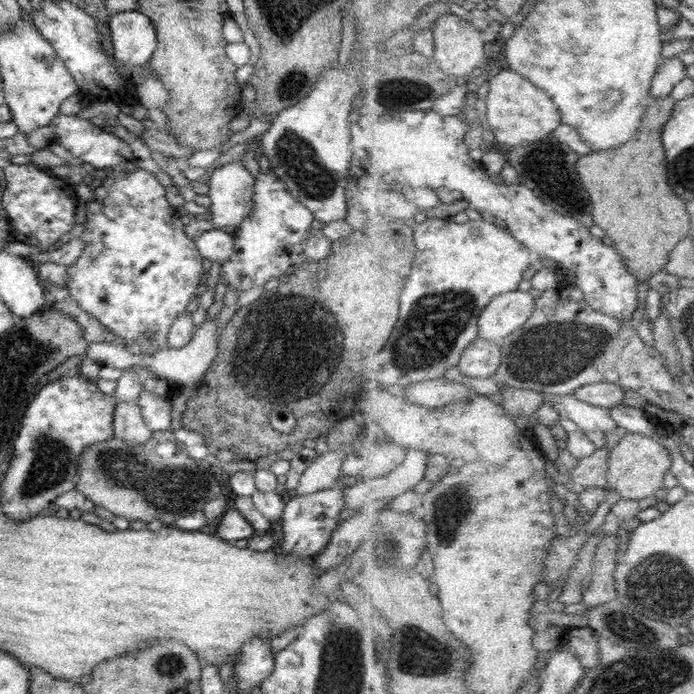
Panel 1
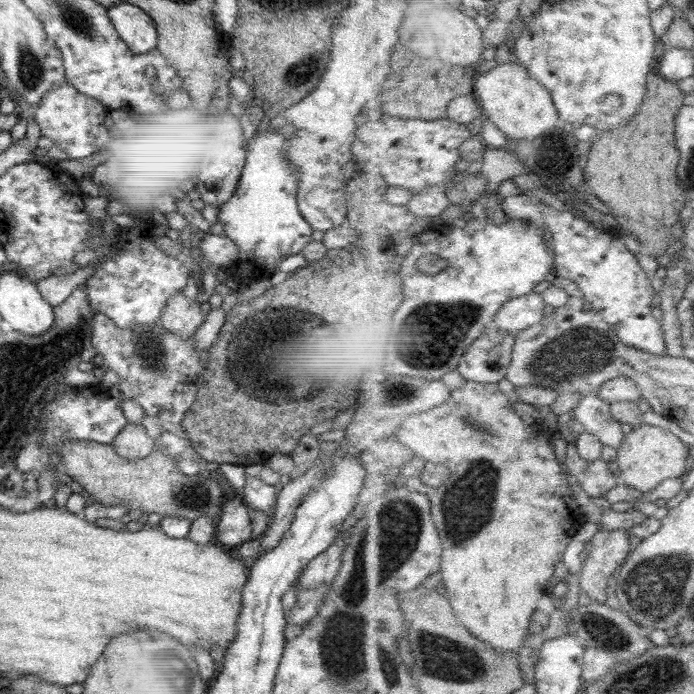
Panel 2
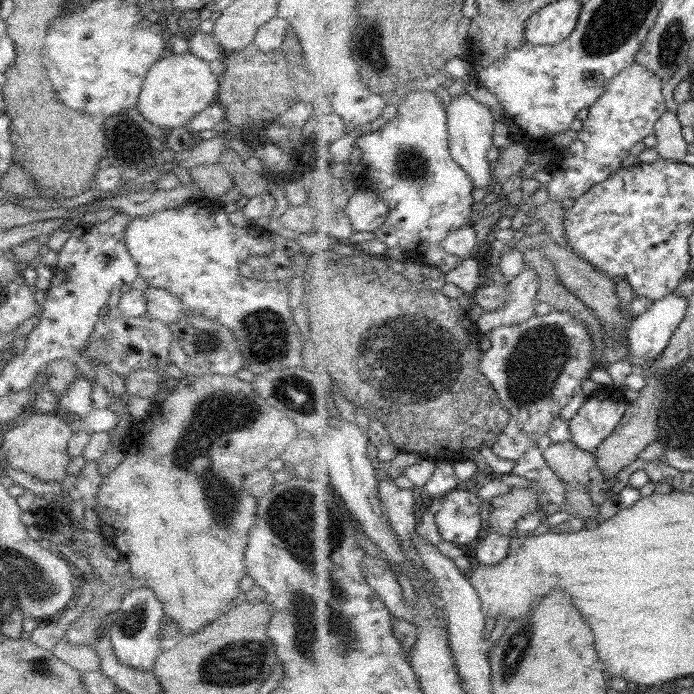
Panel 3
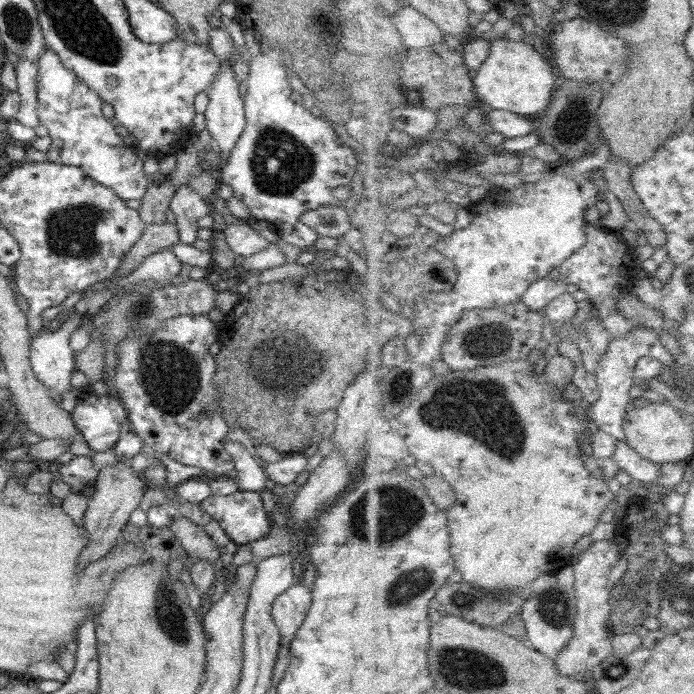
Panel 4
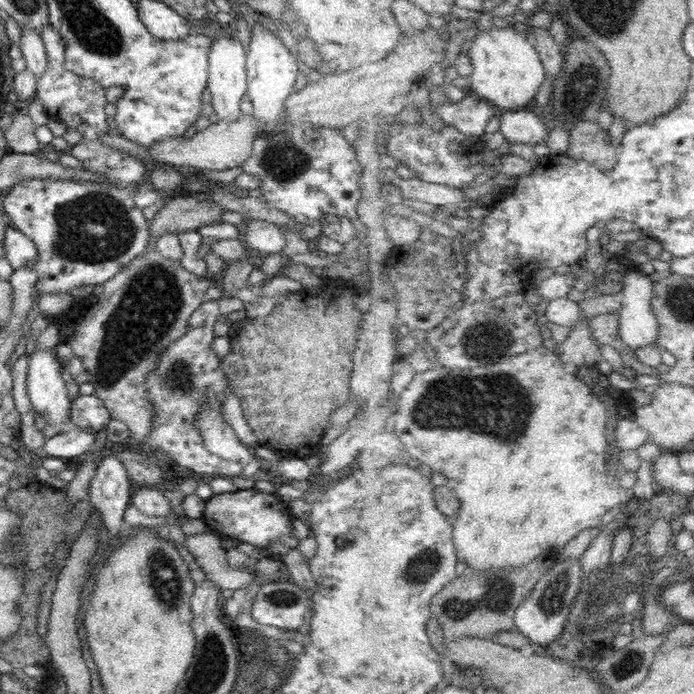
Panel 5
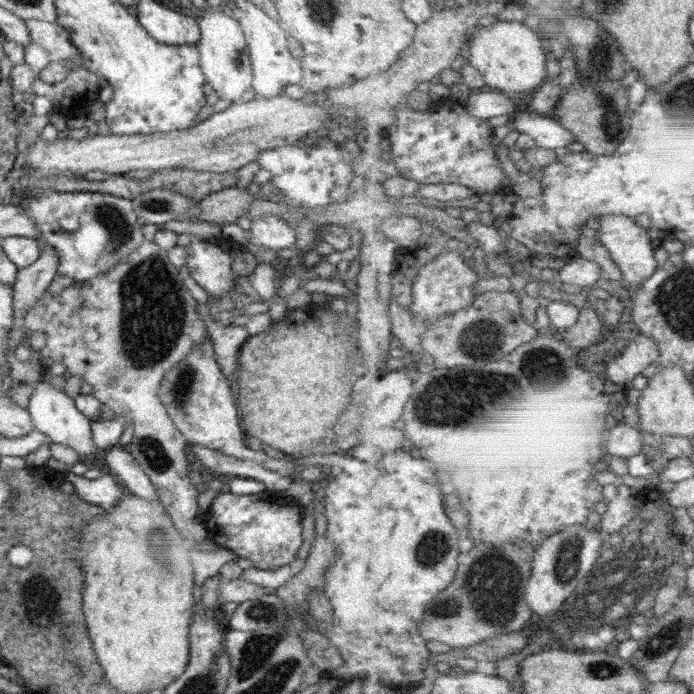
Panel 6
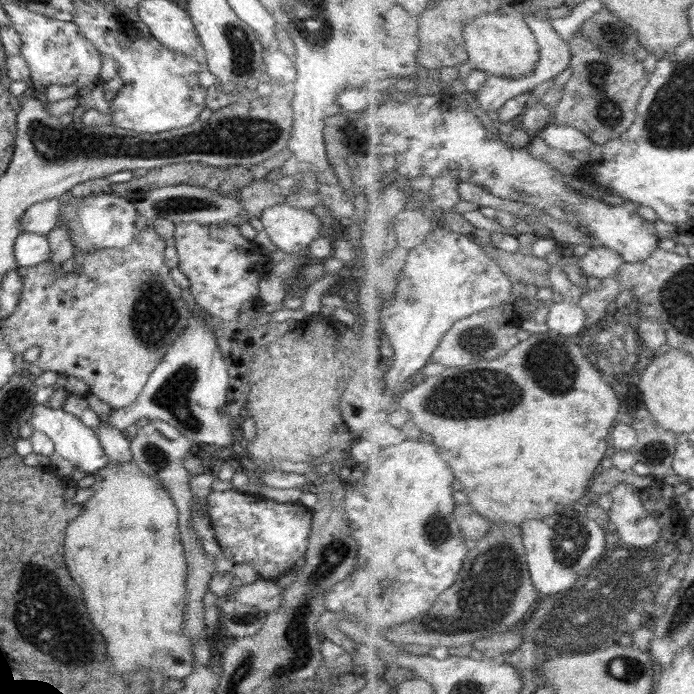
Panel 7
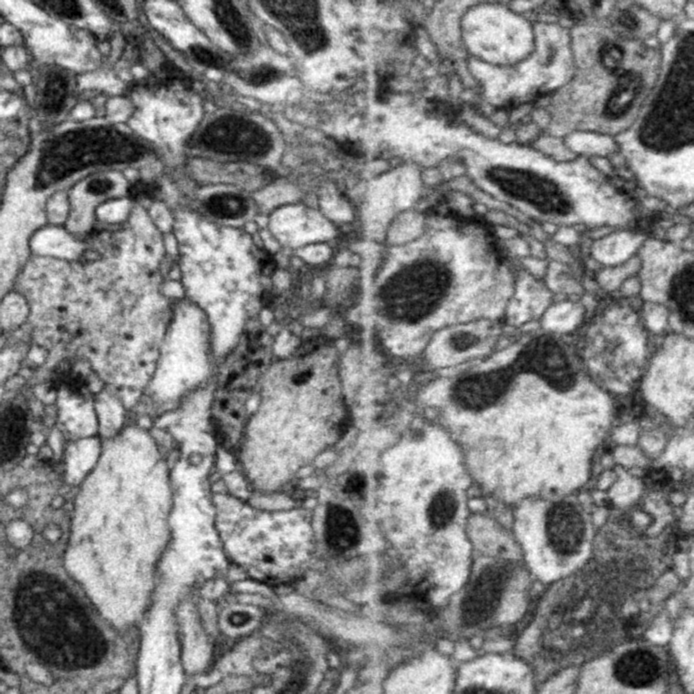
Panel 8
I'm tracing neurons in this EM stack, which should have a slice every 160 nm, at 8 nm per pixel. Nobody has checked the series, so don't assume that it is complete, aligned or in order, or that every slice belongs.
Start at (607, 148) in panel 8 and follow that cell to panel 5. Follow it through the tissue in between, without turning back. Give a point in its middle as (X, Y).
(520, 128)

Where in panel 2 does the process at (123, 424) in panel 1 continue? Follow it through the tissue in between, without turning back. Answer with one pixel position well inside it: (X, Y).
(132, 445)

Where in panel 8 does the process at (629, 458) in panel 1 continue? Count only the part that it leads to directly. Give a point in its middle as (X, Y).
(676, 384)

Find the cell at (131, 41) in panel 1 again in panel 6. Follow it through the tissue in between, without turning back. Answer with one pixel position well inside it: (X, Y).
(170, 28)

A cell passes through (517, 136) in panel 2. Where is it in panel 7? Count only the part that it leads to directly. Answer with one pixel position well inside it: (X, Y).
(503, 45)

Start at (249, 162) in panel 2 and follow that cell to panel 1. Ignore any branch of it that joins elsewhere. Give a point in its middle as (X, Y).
(261, 245)

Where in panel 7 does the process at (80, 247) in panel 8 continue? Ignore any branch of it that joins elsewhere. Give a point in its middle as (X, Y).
(29, 249)

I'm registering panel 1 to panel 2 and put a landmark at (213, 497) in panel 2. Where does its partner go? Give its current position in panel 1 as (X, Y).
(215, 497)

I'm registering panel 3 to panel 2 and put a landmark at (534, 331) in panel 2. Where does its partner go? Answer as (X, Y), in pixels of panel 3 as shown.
(159, 331)

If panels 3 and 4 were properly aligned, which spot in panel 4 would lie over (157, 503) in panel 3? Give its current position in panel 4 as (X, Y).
(536, 503)

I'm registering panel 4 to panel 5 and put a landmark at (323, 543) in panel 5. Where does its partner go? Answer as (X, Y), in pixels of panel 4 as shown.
(323, 546)

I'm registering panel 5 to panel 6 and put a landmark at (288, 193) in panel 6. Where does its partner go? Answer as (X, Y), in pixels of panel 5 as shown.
(291, 191)

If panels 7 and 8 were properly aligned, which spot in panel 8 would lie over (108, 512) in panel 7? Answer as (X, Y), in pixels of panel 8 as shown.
(109, 508)

